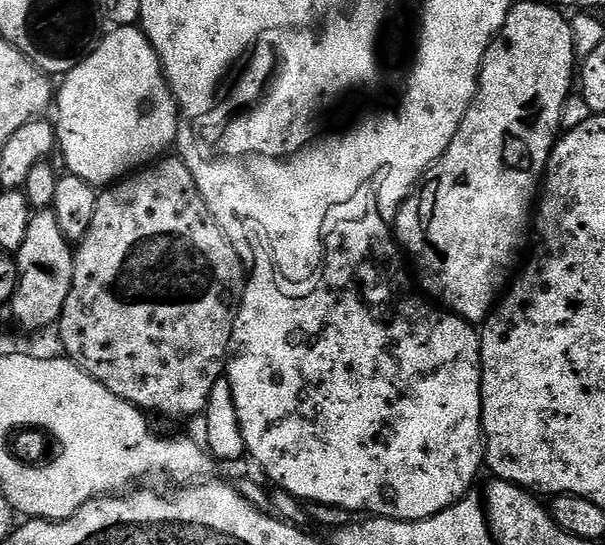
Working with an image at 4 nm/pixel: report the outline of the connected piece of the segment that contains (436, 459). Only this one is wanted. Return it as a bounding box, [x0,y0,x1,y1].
[224,242,484,522]

